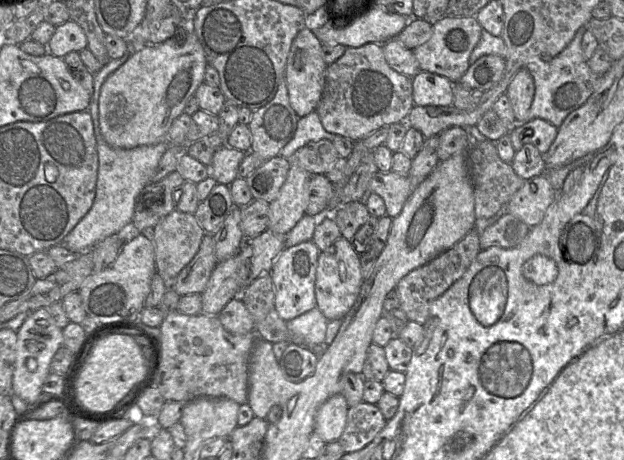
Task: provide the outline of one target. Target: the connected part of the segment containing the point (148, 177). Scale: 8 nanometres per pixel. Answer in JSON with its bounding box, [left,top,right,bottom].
[63,51,169,254]

